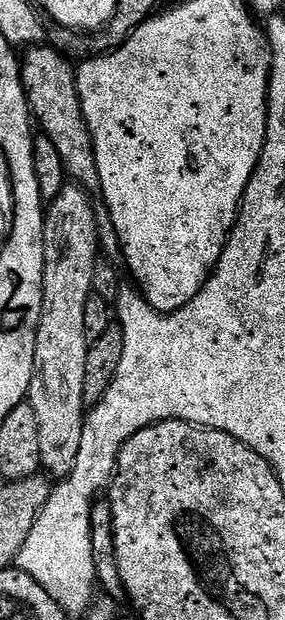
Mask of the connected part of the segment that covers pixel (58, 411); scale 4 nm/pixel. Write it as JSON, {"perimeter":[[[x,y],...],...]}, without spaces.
{"perimeter":[[[74,184],[64,185],[50,199],[43,216],[43,311],[35,333],[35,371],[27,398],[33,415],[38,465],[55,480],[62,480],[71,473],[73,460],[77,460],[77,448],[81,448],[85,417],[85,360],[89,345],[85,332],[85,300],[93,292],[91,281],[97,255],[101,250],[99,229],[95,223],[95,206],[87,198],[90,198],[88,191]]]}

